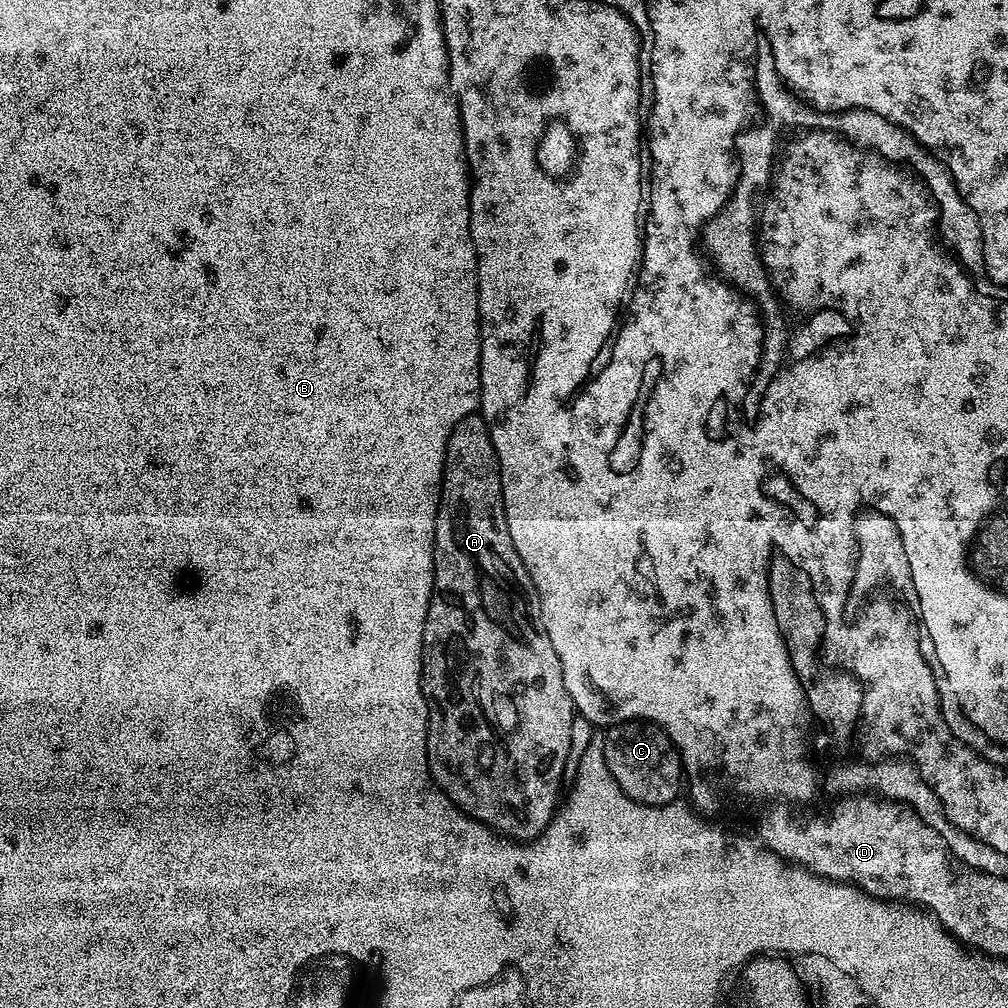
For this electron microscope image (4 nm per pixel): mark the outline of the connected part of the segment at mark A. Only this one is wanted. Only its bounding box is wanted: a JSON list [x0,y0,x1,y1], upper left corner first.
[424,414,574,842]

